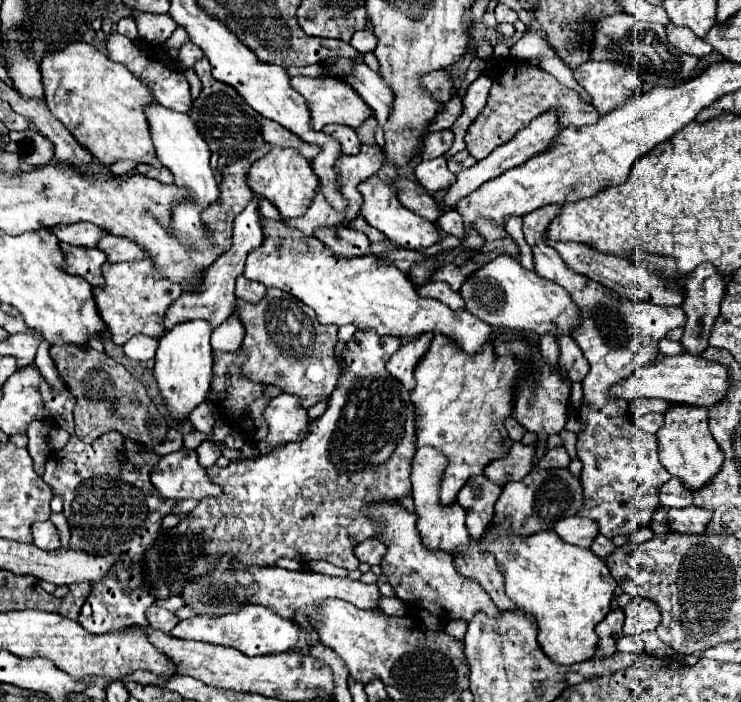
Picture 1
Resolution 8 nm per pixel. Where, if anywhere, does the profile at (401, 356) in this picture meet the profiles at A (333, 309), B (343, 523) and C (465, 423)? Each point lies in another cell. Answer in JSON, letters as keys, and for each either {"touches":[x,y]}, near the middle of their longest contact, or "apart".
{"A":{"touches":[418,336]},"B":{"touches":[391,374]},"C":{"touches":[419,360]}}

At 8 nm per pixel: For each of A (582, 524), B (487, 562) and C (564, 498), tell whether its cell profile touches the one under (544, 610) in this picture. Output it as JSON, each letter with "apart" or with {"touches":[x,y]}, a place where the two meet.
{"A":{"touches":[568,542]},"B":{"touches":[499,571]},"C":{"touches":[515,532]}}

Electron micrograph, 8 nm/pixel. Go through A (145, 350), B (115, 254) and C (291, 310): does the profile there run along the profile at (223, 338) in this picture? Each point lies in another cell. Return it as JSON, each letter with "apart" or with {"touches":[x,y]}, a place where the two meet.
{"A":"apart","B":"apart","C":{"touches":[243,327]}}

